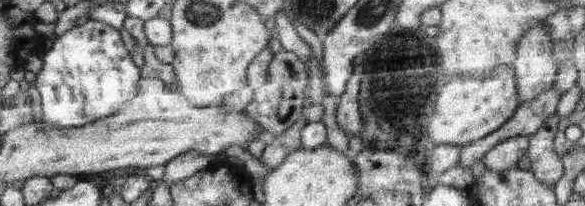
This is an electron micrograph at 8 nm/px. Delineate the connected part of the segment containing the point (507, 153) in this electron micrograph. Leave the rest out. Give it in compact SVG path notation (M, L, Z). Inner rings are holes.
M516 136L498 143L485 153L483 162L486 170L503 172L516 166L518 160L527 152L529 136Z

